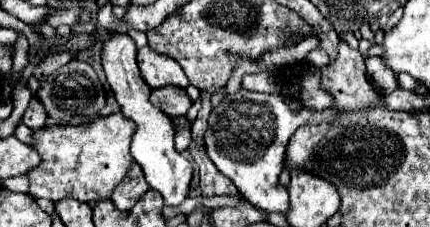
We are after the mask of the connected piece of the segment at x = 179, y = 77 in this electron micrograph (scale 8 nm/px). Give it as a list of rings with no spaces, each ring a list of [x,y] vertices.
[[[149,45],[141,47],[137,51],[137,63],[141,69],[141,75],[149,87],[163,87],[163,85],[175,85],[175,87],[187,87],[187,75],[179,67],[175,59],[169,55],[151,51]]]

